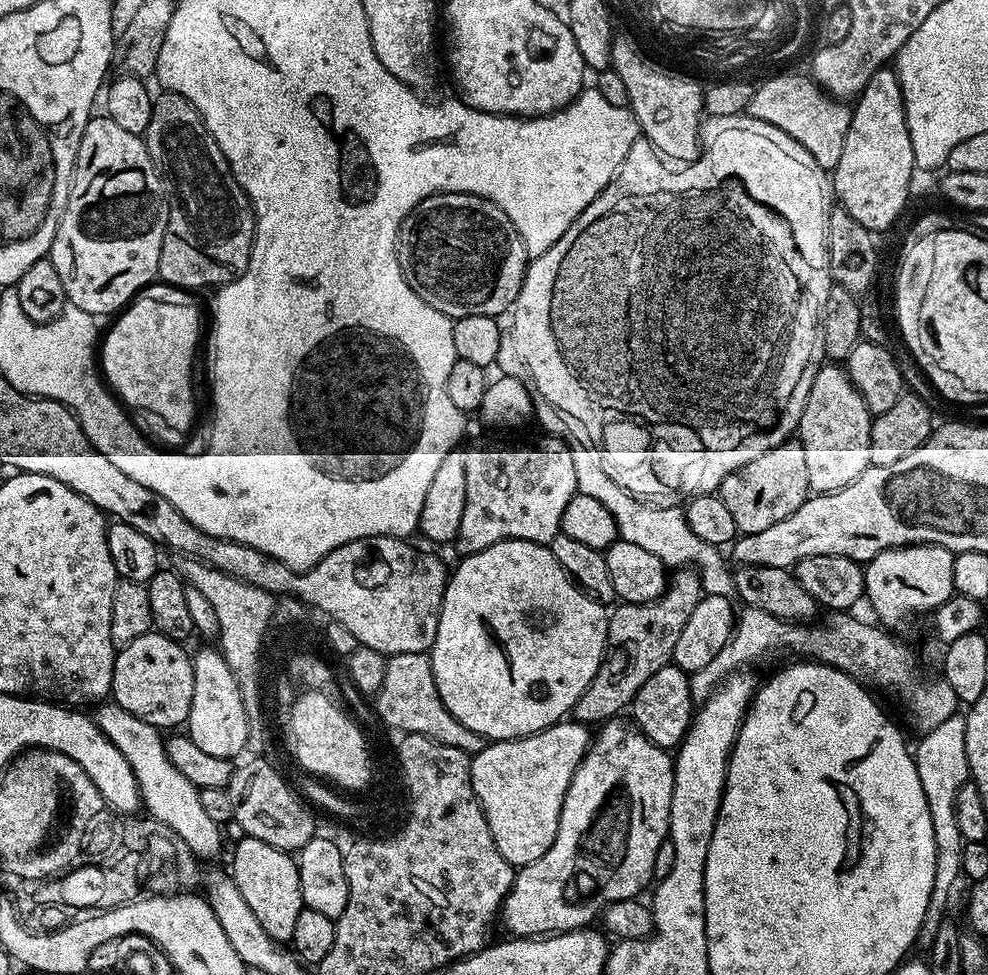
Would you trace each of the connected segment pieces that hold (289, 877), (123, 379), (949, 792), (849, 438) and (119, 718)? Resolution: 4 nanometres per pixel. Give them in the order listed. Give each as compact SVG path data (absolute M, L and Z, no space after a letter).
M253 836L235 841L234 847L236 849L232 852L230 875L238 890L242 890L242 898L246 898L250 910L258 914L262 930L266 930L272 940L291 941L294 925L298 923L298 914L304 907L296 860L288 857L291 855L285 849L270 846L270 842L262 842Z
M139 300L129 303L119 313L120 321L109 330L105 340L103 337L103 379L129 409L141 408L157 416L166 427L184 432L196 420L196 400L192 397L192 355L200 336L200 316L188 304Z
M956 713L927 731L914 750L913 760L918 770L918 778L926 794L927 805L930 806L931 822L934 824L935 840L935 872L934 886L931 887L930 902L927 903L923 924L918 930L913 947L921 952L932 948L938 928L947 919L950 894L958 878L963 873L965 845L958 831L956 814L956 798L961 786L969 781L971 772L969 760L966 758L966 722L967 717Z
M825 363L813 380L813 389L810 390L808 404L802 410L798 429L798 439L806 452L806 470L810 478L808 486L813 493L840 492L847 484L855 482L870 467L873 419L873 414L868 411L867 402L852 384L847 371L839 363Z
M114 702L104 703L95 709L95 711L97 710L94 712L96 725L102 730L102 734L106 734L106 738L110 738L110 742L114 742L114 746L118 746L118 750L122 750L122 758L126 758L126 762L130 762L130 770L134 770L134 778L138 782L143 811L149 817L162 822L163 825L170 826L171 830L178 834L178 838L182 838L182 842L186 842L186 846L190 846L192 853L201 861L207 862L211 856L218 855L220 832L222 836L221 825L210 822L210 818L206 815L206 809L202 807L200 789L194 782L190 782L190 778L186 778L186 774L182 774L182 770L178 770L178 766L174 766L174 762L168 757L166 740L160 737L163 736L161 729L155 728L150 722L142 722L142 718L130 714L130 710L118 706Z

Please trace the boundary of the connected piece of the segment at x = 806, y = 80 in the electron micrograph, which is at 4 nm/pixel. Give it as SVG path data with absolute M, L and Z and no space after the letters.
M811 75L776 76L757 87L746 106L747 115L757 116L762 122L770 122L770 126L778 126L794 142L798 142L826 170L838 166L838 158L842 158L842 146L846 142L846 134L850 131L853 109L845 101L828 95Z

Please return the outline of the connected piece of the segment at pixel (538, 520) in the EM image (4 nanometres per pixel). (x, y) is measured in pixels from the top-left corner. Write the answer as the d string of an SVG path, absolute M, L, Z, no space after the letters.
M556 434L547 435L542 437L541 440L534 441L533 444L476 444L473 448L465 447L463 449L464 461L466 462L466 506L462 510L458 541L460 540L460 548L464 551L464 554L481 552L503 540L529 540L541 546L548 546L552 539L561 533L562 514L565 512L566 506L570 506L570 498L578 495L574 454L572 453L572 444L569 441L564 441L564 438Z

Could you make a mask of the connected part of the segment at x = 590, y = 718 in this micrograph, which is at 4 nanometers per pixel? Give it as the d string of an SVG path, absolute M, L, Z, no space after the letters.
M680 570L671 577L670 587L664 595L649 604L626 604L623 602L615 605L616 613L613 611L608 618L608 643L604 659L600 661L598 674L594 674L592 684L578 698L578 702L572 707L571 715L579 723L585 726L599 726L605 720L615 720L621 715L620 712L629 707L636 697L636 692L652 674L662 670L663 667L672 664L674 646L678 642L678 634L682 634L682 626L686 626L686 618L694 614L694 606L698 606L702 595L702 581L695 571Z

